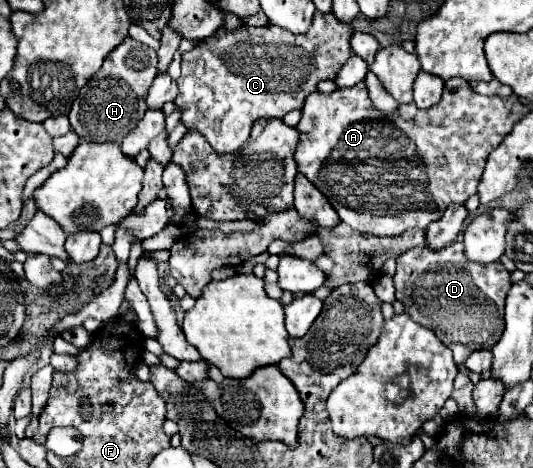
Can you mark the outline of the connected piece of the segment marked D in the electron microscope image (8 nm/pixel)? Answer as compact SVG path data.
M455 240L453 244L439 248L439 250L429 250L425 246L417 246L417 248L403 252L397 258L397 272L393 276L393 282L395 282L395 290L397 290L397 300L403 302L405 312L417 324L431 328L435 332L435 336L447 348L451 348L457 364L463 364L473 350L493 348L505 330L503 306L505 306L505 296L511 288L509 272L505 270L505 266L501 262L477 264L477 262L465 260L463 242L459 242L459 240Z

